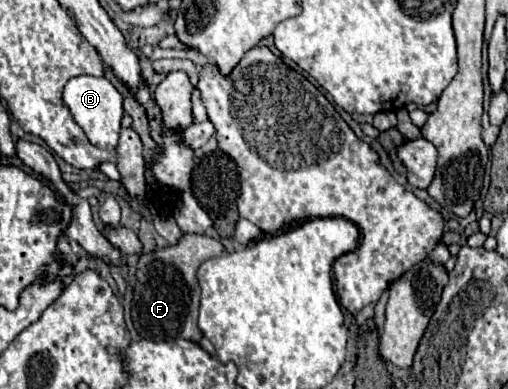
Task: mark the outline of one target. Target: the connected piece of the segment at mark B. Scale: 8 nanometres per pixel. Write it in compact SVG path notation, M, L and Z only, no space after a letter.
M76 76L68 80L64 88L64 102L70 108L76 124L86 132L90 142L102 150L114 150L120 136L120 120L124 114L122 108L122 94L114 88L114 84L108 78L96 78L96 76Z

